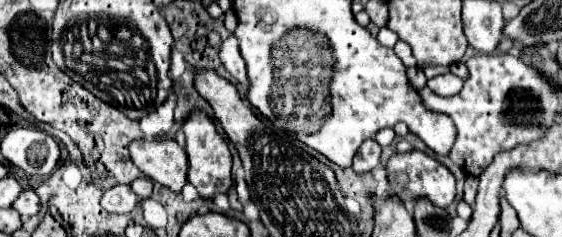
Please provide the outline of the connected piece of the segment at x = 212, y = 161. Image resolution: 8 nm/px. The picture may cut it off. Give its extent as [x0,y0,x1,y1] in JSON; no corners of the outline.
[183,110,231,200]

